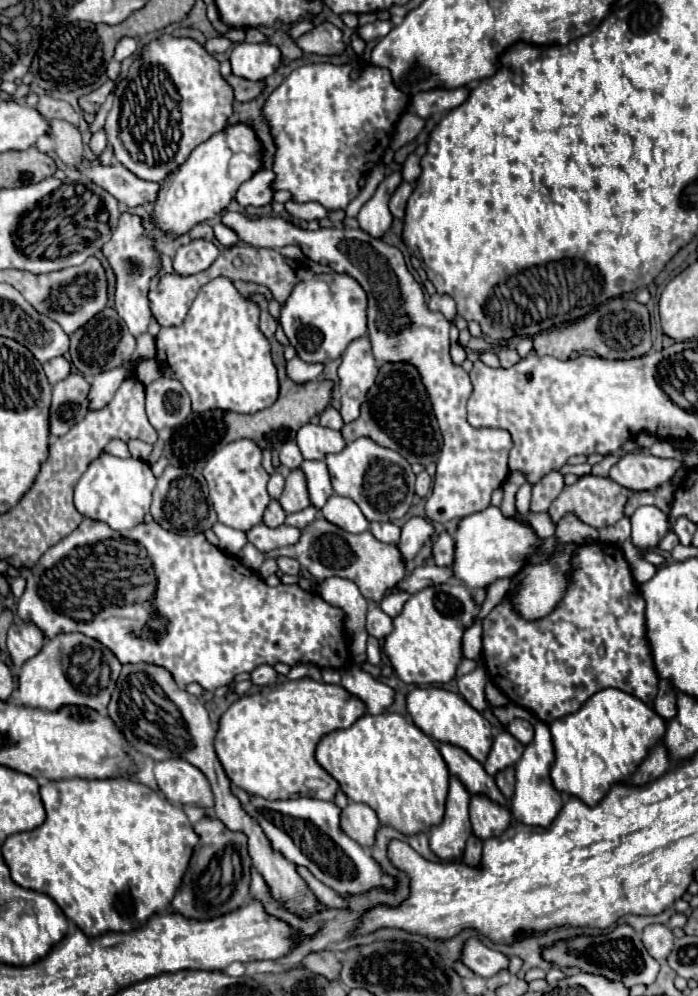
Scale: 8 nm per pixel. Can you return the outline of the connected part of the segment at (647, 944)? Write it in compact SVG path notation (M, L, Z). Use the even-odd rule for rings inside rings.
M652 924L652 926L644 928L644 932L642 932L642 944L644 944L644 948L648 950L648 954L654 960L664 962L668 958L668 954L672 952L674 934L664 924Z

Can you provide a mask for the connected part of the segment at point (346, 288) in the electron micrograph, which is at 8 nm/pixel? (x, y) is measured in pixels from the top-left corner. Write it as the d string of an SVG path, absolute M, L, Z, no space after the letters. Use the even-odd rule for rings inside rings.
M316 274L292 290L286 306L282 306L280 324L304 362L328 364L336 360L352 340L366 334L366 292L350 274Z

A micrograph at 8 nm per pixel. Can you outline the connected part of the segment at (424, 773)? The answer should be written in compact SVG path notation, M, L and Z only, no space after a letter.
M364 714L350 728L326 734L316 748L316 760L330 776L340 782L340 788L350 800L368 804L384 826L390 824L402 834L418 834L430 830L432 826L438 826L438 822L442 822L444 818L444 802L450 778L448 766L436 742L400 714Z

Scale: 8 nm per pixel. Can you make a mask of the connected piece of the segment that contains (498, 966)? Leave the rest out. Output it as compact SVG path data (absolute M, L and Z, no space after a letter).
M470 938L462 952L462 962L482 978L490 978L508 968L508 958L498 950L490 950L478 938Z

